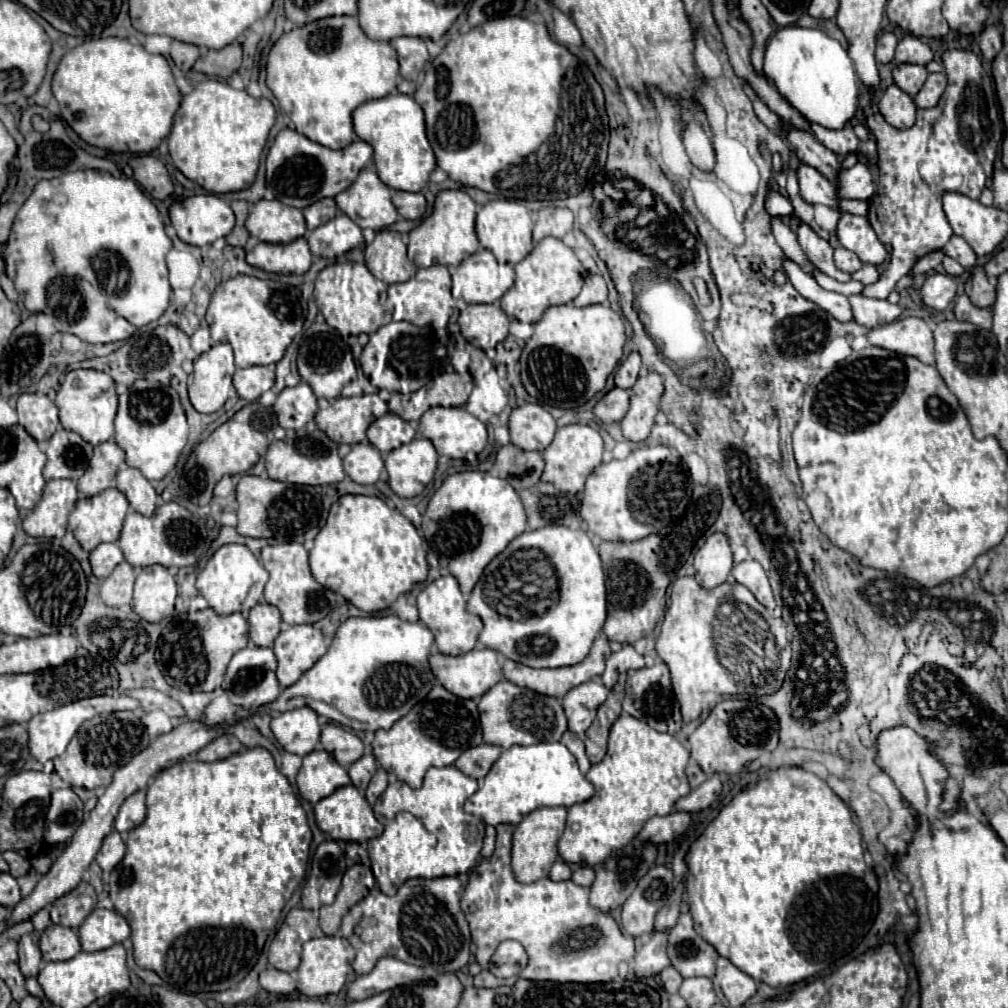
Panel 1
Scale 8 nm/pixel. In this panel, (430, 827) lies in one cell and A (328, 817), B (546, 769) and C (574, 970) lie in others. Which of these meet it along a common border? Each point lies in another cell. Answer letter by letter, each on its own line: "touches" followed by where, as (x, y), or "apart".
A: touches (379, 822)
B: touches (479, 818)
C: touches (473, 867)

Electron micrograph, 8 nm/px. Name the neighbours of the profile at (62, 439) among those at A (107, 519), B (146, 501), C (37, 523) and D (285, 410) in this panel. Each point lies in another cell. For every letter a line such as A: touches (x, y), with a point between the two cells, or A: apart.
A: apart
B: apart
C: touches (62, 478)
D: apart

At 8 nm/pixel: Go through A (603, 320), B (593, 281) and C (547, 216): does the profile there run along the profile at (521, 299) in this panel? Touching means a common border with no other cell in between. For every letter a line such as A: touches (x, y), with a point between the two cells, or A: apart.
A: touches (552, 306)
B: touches (579, 293)
C: touches (547, 236)

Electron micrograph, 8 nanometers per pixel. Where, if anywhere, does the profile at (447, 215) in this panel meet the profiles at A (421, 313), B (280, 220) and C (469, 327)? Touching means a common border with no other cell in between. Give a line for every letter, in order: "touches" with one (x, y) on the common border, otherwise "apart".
A: touches (434, 264)
B: apart
C: apart

